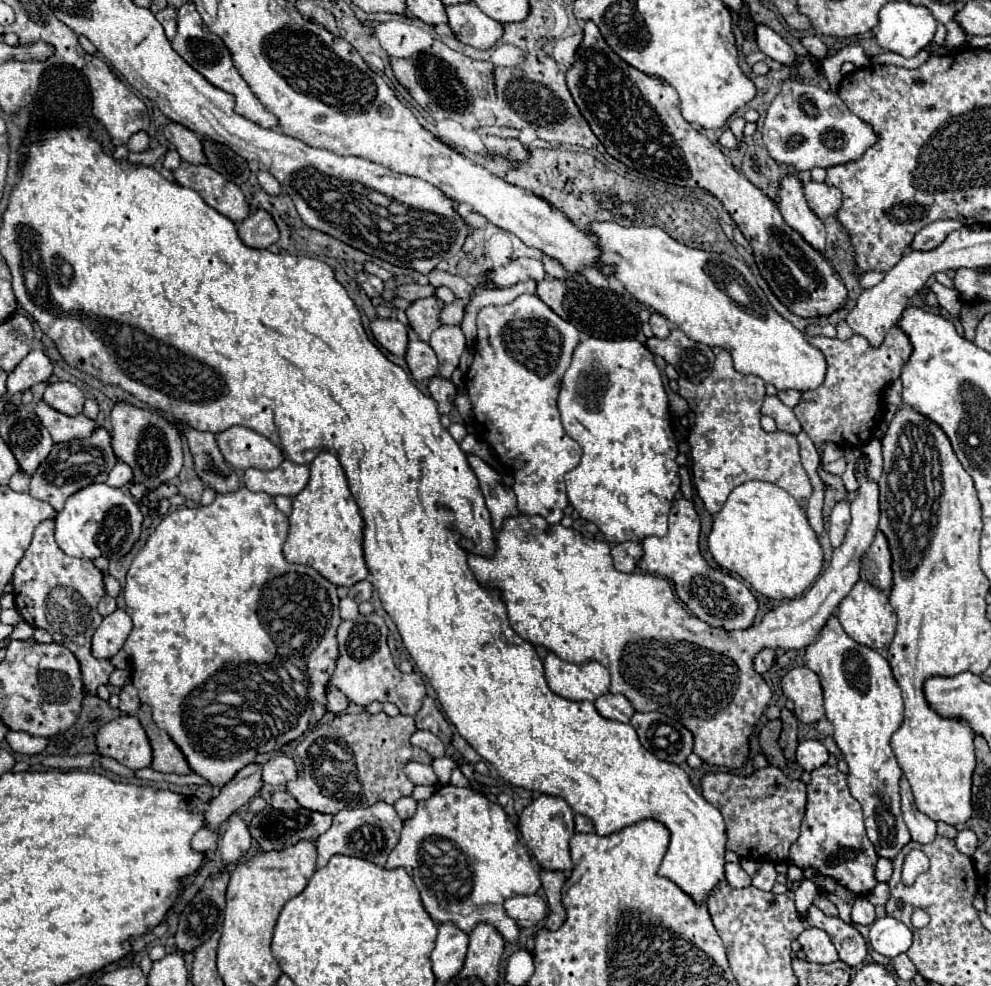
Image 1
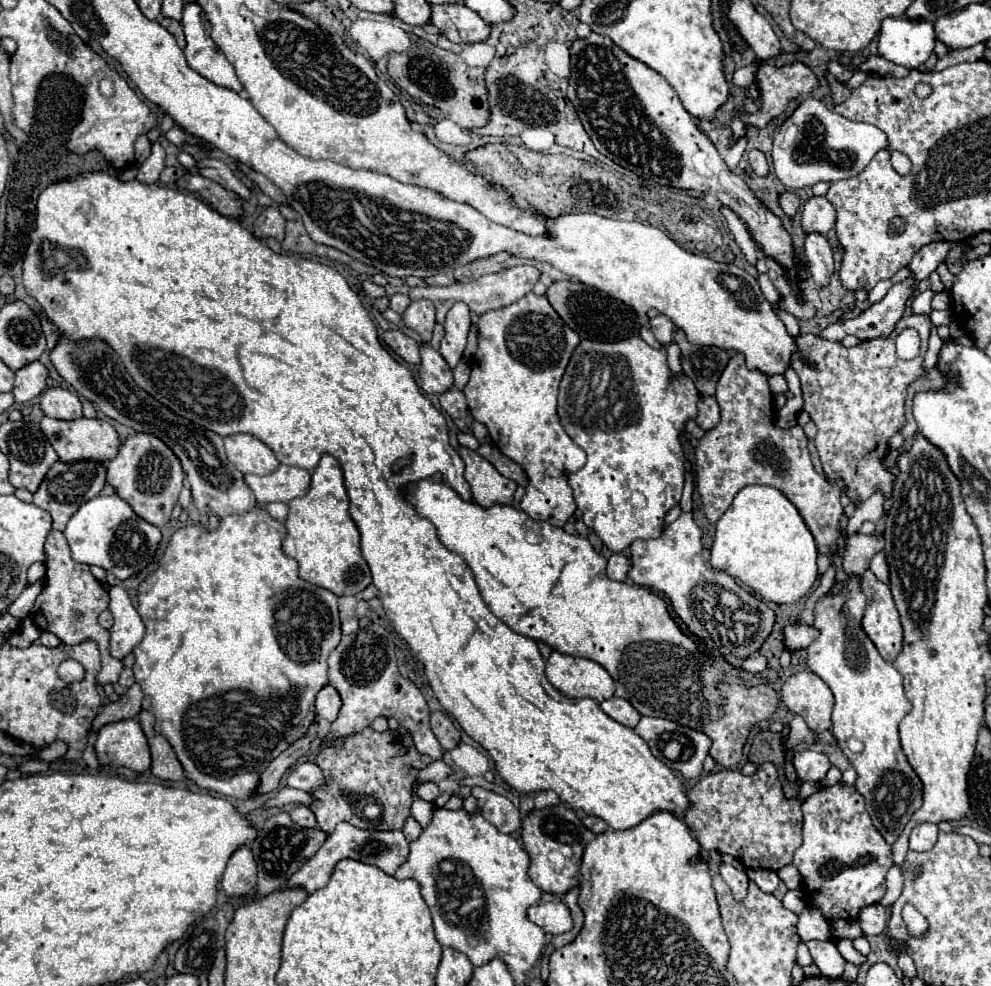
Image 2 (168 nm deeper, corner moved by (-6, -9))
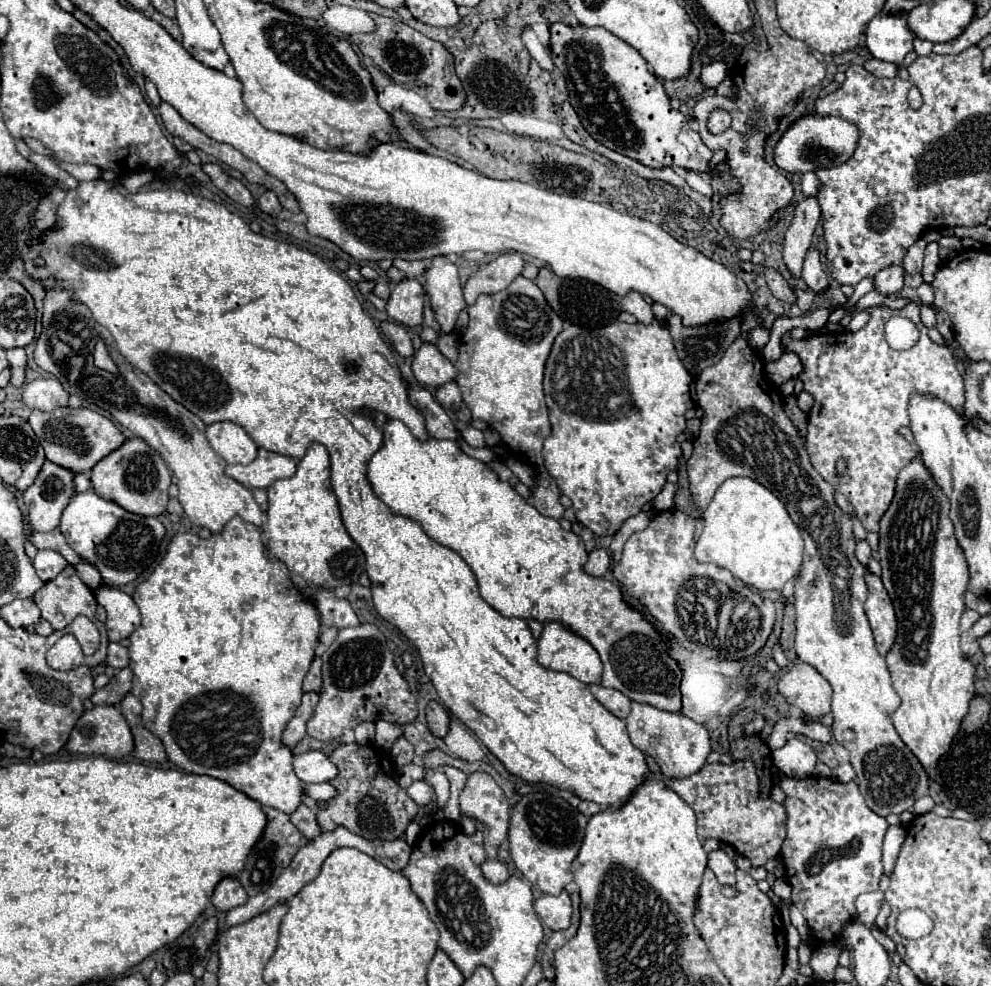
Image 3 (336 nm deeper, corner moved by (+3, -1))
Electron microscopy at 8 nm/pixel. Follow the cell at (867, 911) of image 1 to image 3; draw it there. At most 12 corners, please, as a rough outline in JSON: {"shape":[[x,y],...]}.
{"shape":[[884,892],[860,894],[856,900],[858,920],[872,926]]}

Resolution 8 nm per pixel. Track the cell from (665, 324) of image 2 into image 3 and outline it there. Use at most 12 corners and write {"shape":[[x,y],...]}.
{"shape":[[638,292],[622,298],[622,308],[642,324],[652,324],[650,302]]}

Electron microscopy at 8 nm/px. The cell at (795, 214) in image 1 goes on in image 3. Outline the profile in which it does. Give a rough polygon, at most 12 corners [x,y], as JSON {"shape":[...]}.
{"shape":[[818,248],[804,258],[802,278],[814,292],[828,288]]}

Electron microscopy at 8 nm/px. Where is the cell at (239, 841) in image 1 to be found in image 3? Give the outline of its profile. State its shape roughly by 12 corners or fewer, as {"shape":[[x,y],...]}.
{"shape":[[224,876],[212,896],[218,910],[232,910],[248,900],[238,878]]}

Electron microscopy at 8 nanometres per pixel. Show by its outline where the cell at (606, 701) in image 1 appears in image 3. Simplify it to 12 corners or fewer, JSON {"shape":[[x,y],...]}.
{"shape":[[598,684],[590,686],[594,698],[614,716],[626,718],[630,700]]}

